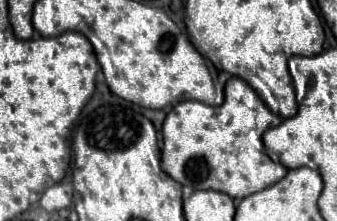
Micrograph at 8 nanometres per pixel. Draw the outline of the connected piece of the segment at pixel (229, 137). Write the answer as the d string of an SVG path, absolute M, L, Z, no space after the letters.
M231 78L225 85L224 102L221 106L209 106L197 100L185 100L185 102L179 102L167 114L163 122L161 168L173 180L177 180L183 186L191 186L193 190L217 190L217 192L229 194L231 198L245 198L253 192L273 186L287 174L285 166L273 162L265 154L265 146L261 138L267 128L273 128L279 124L281 124L281 118L263 104L263 100L255 94L255 90L245 80Z

